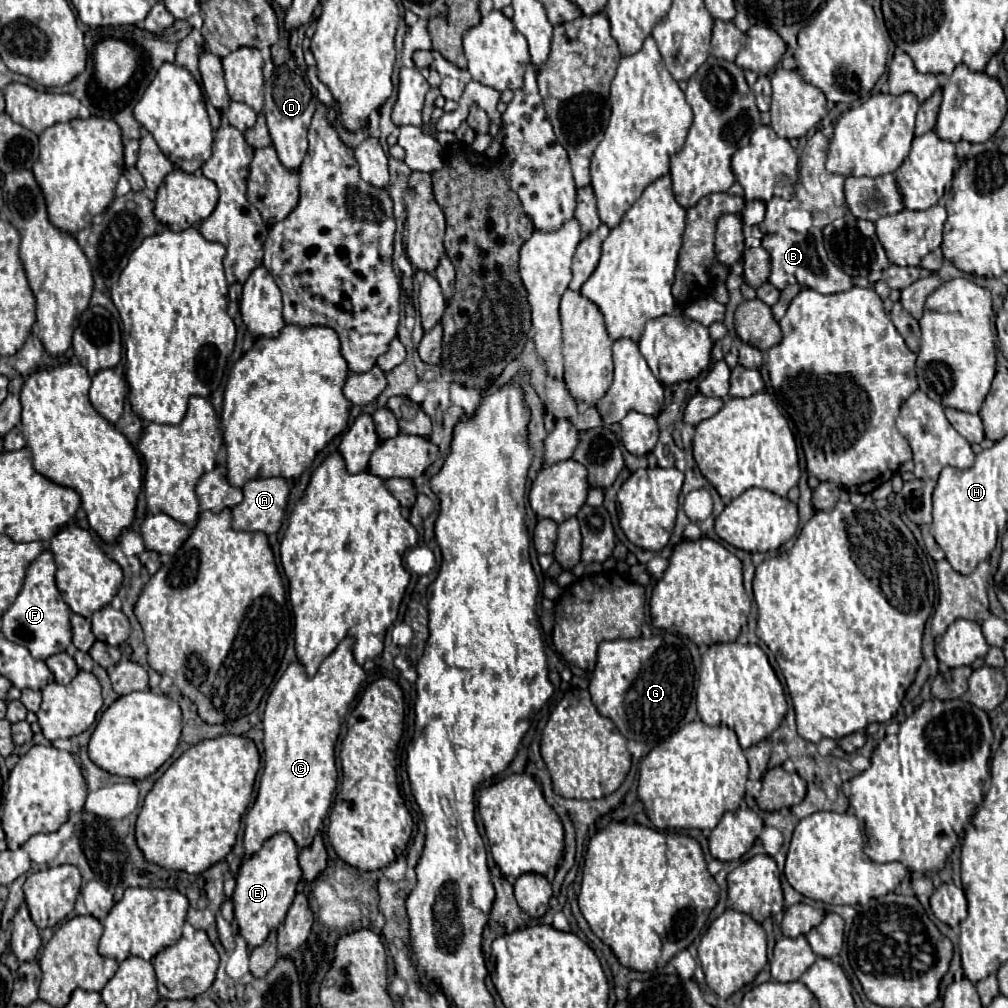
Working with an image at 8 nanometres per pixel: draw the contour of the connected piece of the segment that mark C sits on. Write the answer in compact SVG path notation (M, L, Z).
M344 639L334 653L330 653L322 665L318 667L314 677L304 675L304 667L294 661L286 673L280 677L278 685L272 689L266 711L264 711L264 773L260 777L260 789L252 809L246 813L246 829L244 829L244 853L250 857L260 851L262 843L272 835L286 831L298 845L298 849L306 849L312 845L330 805L332 795L338 785L338 771L334 761L334 745L340 735L340 719L346 717L350 703L354 701L366 673L360 665L356 665L352 657L354 639Z

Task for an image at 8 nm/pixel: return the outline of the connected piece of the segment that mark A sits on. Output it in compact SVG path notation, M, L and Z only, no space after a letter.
M254 479L248 481L242 491L242 503L232 509L232 529L262 531L266 535L278 533L290 493L286 479Z

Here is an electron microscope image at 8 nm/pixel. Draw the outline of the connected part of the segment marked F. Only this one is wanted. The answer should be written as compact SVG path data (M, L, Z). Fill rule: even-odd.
M46 549L30 563L22 591L18 593L12 607L2 615L4 637L8 641L28 647L28 651L32 653L34 659L48 659L50 655L62 653L62 651L66 651L66 647L72 641L70 609L62 601L60 591L56 589L54 573L56 573L56 563L54 563L52 553Z

